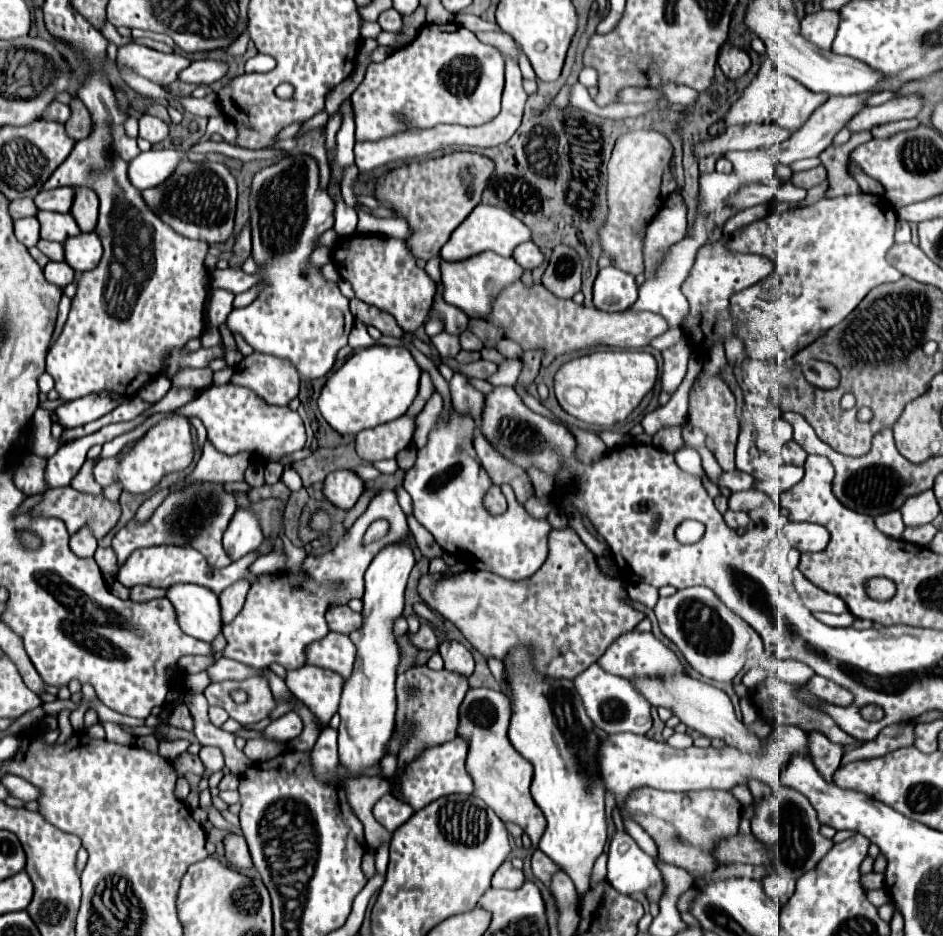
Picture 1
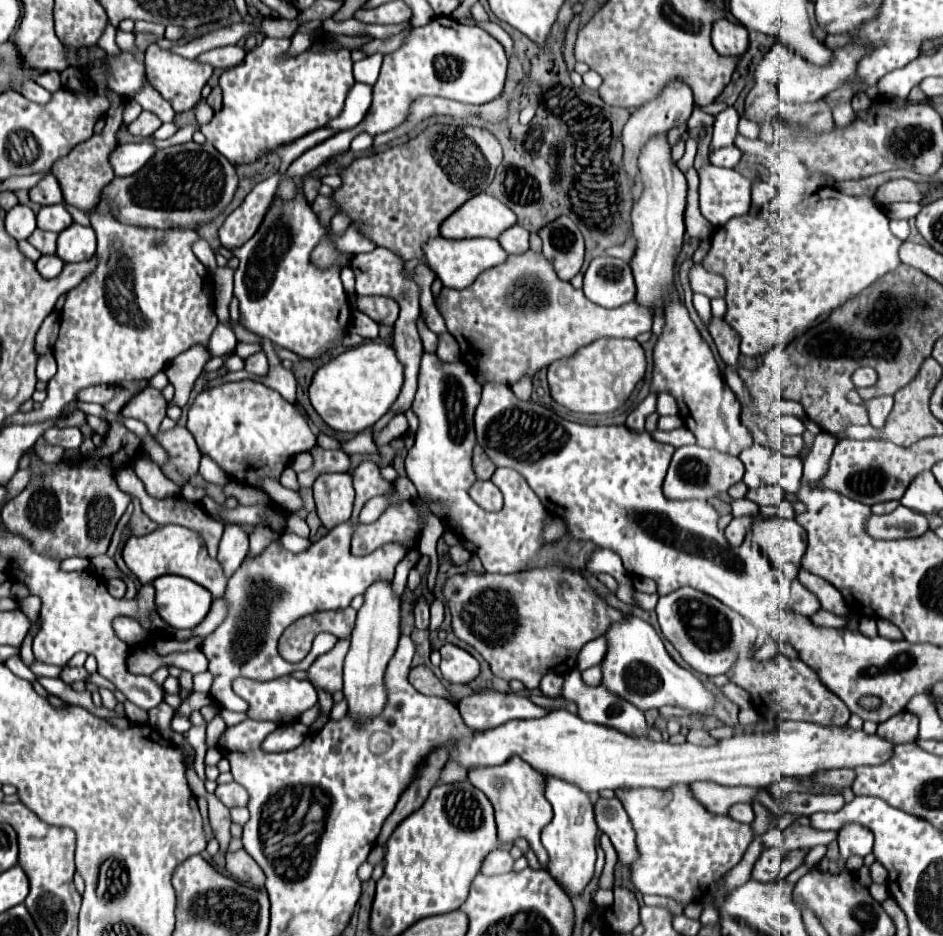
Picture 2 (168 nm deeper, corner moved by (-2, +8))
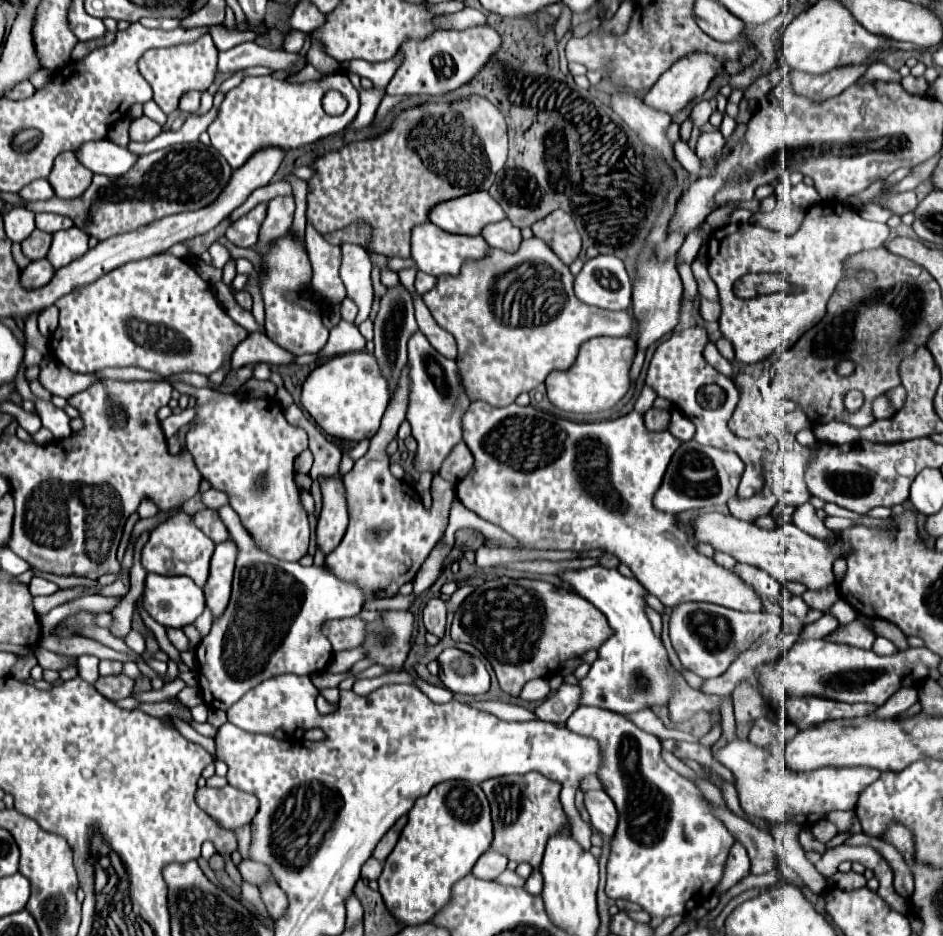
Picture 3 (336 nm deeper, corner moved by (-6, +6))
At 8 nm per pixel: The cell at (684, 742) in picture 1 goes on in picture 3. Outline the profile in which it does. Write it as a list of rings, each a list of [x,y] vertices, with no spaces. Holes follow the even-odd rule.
[[[731,741],[721,747],[719,753],[715,753],[713,757],[729,767],[737,777],[739,801],[745,813],[763,817],[767,821],[791,819],[803,827],[815,825],[829,811],[853,809],[859,791],[863,791],[863,787],[871,785],[881,775],[877,769],[871,767],[823,767],[807,775],[795,775],[793,771],[787,771],[781,761],[771,757],[763,749],[753,747],[749,741]]]

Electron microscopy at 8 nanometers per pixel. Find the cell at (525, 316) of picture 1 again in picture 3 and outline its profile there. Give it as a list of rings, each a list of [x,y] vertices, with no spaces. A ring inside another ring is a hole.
[[[527,239],[517,253],[491,249],[491,255],[483,263],[467,263],[459,279],[437,277],[437,285],[423,295],[433,319],[439,327],[449,331],[459,347],[457,363],[463,377],[463,387],[469,399],[493,403],[493,407],[505,407],[517,399],[517,395],[535,389],[551,371],[569,369],[575,363],[579,347],[593,337],[627,337],[635,329],[635,321],[629,311],[607,311],[581,303],[573,293],[573,275],[567,265],[541,241]]]

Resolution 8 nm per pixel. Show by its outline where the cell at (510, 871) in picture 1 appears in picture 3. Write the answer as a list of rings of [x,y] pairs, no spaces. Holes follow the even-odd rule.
[[[487,851],[487,855],[479,857],[479,863],[473,867],[473,875],[479,879],[497,879],[507,869],[507,857],[497,851]]]

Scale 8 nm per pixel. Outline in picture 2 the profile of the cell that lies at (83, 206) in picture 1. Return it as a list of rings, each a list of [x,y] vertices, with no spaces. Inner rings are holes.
[[[93,61],[93,65],[89,67],[89,85],[93,85],[95,91],[99,93],[105,93],[109,99],[111,99],[111,109],[107,111],[107,125],[103,129],[103,135],[93,135],[89,141],[85,143],[79,143],[75,149],[71,149],[71,153],[67,157],[61,157],[53,167],[51,167],[51,173],[57,177],[59,185],[61,185],[61,191],[63,191],[63,201],[69,203],[69,205],[75,205],[79,207],[81,211],[91,211],[95,209],[95,205],[99,203],[99,193],[101,189],[113,181],[113,169],[109,165],[109,153],[115,149],[117,141],[115,141],[115,133],[119,131],[121,127],[121,113],[123,113],[123,105],[125,105],[125,99],[113,95],[107,91],[107,85],[105,85],[105,65],[103,61]]]

